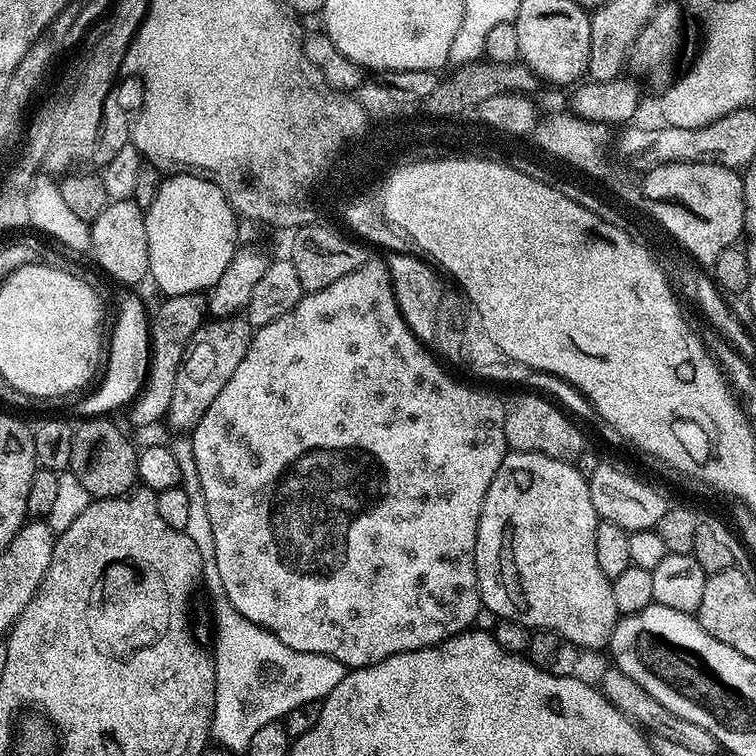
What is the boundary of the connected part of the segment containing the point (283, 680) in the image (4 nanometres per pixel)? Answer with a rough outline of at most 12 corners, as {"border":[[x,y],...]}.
{"border":[[216,600],[211,739],[247,753],[262,726],[322,702],[333,656],[290,650]]}

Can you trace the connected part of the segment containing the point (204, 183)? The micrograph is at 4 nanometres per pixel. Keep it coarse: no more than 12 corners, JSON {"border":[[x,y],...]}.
{"border":[[202,174],[161,179],[144,214],[165,297],[207,293],[238,217]]}

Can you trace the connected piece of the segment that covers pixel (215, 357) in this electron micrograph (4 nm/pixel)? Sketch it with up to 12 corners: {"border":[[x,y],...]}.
{"border":[[240,316],[201,324],[180,364],[168,416],[191,429],[238,362],[254,328]]}

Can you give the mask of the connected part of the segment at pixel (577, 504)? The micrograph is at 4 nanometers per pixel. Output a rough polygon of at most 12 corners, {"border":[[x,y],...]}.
{"border":[[509,451],[476,535],[480,603],[581,650],[612,582],[575,463]]}

